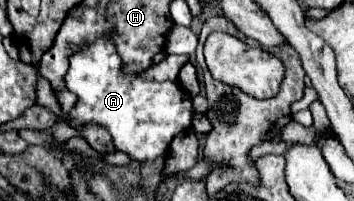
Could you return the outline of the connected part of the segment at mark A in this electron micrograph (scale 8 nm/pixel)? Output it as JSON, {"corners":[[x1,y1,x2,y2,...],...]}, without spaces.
{"corners":[[98,38,74,52,64,82,78,96,74,108,68,112,68,124,72,128,82,128,88,122,104,126,112,136,114,147,138,162,164,156,172,138,186,132,194,116,190,94,178,82,150,82,140,78,140,72,124,72,114,40,108,38]]}

